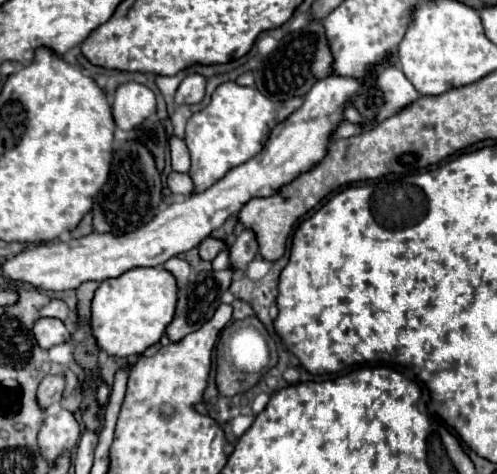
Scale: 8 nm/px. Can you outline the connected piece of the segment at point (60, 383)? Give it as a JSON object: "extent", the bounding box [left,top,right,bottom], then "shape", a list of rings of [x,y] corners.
{"extent":[36,375,64,409],"shape":[[[46,375],[46,379],[42,379],[42,383],[38,385],[36,391],[36,401],[40,409],[48,409],[54,403],[58,403],[62,399],[64,393],[64,377],[62,375]]]}

